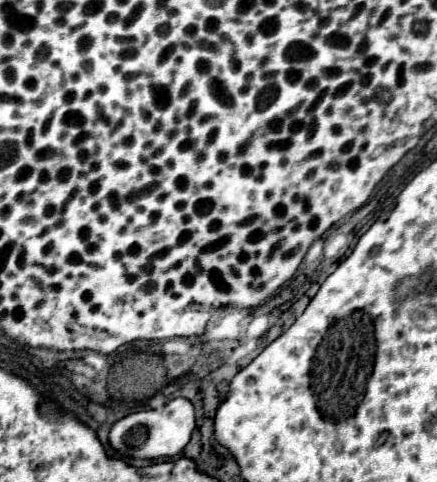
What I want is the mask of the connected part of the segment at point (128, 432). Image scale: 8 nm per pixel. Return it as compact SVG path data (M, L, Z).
M175 398L159 410L145 410L137 414L129 414L113 424L109 430L109 446L121 458L143 458L143 460L159 460L177 456L189 442L191 432L195 428L195 408L187 398Z

